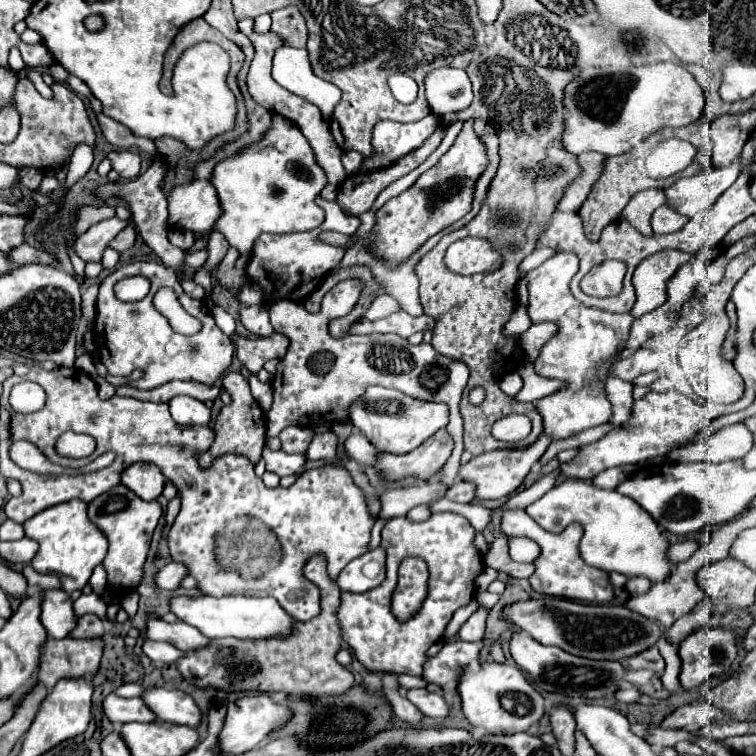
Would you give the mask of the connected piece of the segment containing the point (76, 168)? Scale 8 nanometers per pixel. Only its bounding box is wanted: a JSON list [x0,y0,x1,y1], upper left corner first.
[63,144,93,194]

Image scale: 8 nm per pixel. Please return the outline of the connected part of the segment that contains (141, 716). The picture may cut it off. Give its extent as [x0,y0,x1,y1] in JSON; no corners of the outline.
[103,694,157,724]

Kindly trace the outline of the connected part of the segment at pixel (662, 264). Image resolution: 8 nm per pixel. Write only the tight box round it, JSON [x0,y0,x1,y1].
[629,250,691,318]

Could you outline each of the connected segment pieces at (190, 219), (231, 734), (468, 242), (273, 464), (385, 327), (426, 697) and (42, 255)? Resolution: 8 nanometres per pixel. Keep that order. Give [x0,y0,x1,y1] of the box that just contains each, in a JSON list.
[[167,180,223,232],[219,694,293,754],[445,238,501,275],[263,444,305,476],[351,310,435,338],[407,688,449,718],[9,244,57,264]]

